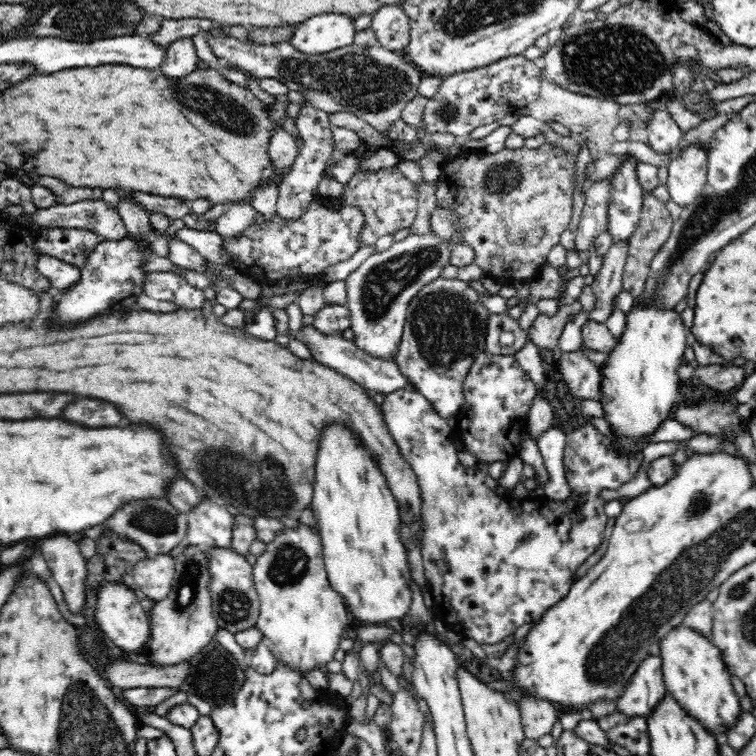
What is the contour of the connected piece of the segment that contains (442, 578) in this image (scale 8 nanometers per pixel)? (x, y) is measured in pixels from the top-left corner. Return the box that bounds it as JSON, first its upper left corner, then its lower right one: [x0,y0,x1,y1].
[381,388,644,644]

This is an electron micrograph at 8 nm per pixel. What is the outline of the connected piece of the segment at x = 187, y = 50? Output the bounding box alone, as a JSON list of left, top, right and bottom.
[160,36,198,78]

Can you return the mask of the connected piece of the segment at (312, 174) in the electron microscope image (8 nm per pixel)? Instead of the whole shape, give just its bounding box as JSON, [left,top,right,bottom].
[276,100,336,221]

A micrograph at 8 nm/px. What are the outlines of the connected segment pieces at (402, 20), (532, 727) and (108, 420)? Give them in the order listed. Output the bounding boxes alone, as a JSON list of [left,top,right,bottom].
[[371,6,410,53],[519,697,558,741],[64,398,122,428]]

